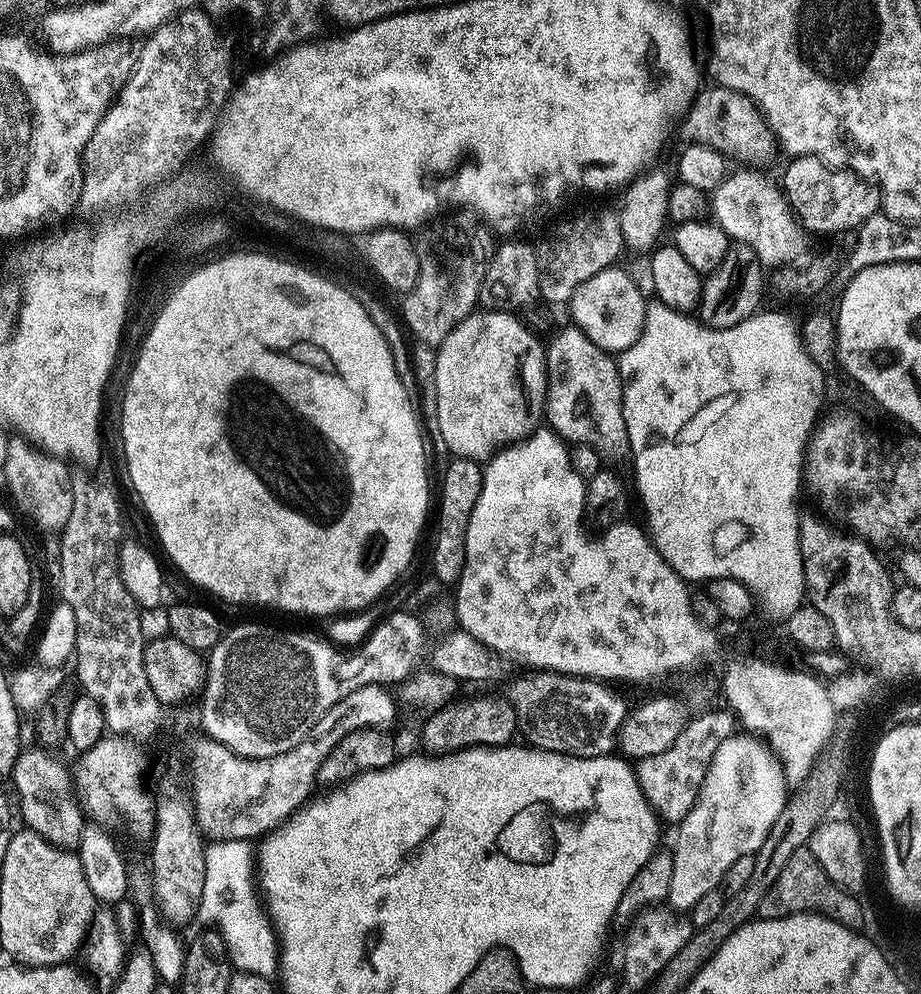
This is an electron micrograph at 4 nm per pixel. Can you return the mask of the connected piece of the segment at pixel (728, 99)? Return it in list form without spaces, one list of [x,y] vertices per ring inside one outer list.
[[[711,87],[697,92],[696,101],[683,113],[684,121],[680,124],[683,143],[710,146],[733,161],[770,159],[772,148],[774,149],[774,137],[755,105],[729,88]]]

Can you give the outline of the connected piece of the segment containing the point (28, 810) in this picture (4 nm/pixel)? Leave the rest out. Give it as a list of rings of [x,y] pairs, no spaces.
[[[25,747],[21,751],[10,773],[10,781],[16,787],[19,819],[21,816],[23,823],[42,838],[46,838],[46,842],[59,848],[75,850],[82,838],[86,817],[83,812],[85,809],[78,799],[73,773],[69,765],[67,768],[58,757],[51,756],[47,747],[35,747]]]

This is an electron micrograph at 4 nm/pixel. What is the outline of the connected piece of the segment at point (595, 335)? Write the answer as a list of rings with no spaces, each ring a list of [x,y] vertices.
[[[613,266],[594,274],[590,282],[582,282],[578,290],[574,290],[570,301],[572,308],[571,323],[581,328],[603,352],[619,354],[624,352],[644,332],[644,315],[648,304],[640,293],[640,288],[620,269],[620,266]]]

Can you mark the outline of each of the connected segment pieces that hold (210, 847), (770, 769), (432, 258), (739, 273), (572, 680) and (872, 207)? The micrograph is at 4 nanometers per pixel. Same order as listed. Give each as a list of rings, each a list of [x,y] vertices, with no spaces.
[[[213,840],[204,849],[206,854],[206,886],[204,887],[204,902],[198,906],[196,911],[196,920],[199,923],[204,923],[204,926],[214,926],[215,931],[222,934],[222,938],[228,947],[228,956],[232,960],[232,967],[236,972],[249,972],[250,974],[258,974],[259,976],[266,976],[269,978],[277,975],[278,969],[281,967],[281,941],[278,939],[278,932],[274,927],[273,918],[266,911],[265,901],[262,899],[261,889],[258,887],[258,856],[254,851],[252,853],[253,845],[246,840]]]
[[[734,734],[730,739],[724,740],[722,746],[718,746],[690,814],[686,814],[684,821],[678,825],[677,832],[680,833],[676,836],[676,845],[671,845],[670,848],[673,870],[666,901],[667,907],[677,913],[687,913],[694,906],[694,902],[698,902],[698,898],[710,894],[710,890],[720,888],[726,870],[730,870],[730,866],[734,866],[738,858],[755,856],[762,842],[766,842],[774,822],[778,822],[778,814],[782,814],[786,807],[784,769],[762,740],[752,734],[743,735]]]
[[[456,216],[453,220],[433,219],[415,233],[418,258],[418,282],[403,297],[402,324],[422,344],[438,346],[474,311],[477,311],[480,287],[486,278],[488,263],[494,251],[494,232],[483,219]]]
[[[729,243],[726,250],[726,258],[713,272],[707,273],[703,277],[704,289],[700,295],[700,306],[698,309],[698,319],[706,328],[733,328],[738,326],[746,318],[750,318],[761,307],[760,299],[764,296],[764,272],[765,265],[760,263],[759,258],[754,254],[754,250],[745,244]]]
[[[532,670],[527,674],[528,676],[520,676],[517,680],[512,680],[508,684],[508,693],[506,699],[512,705],[512,710],[516,715],[516,726],[519,735],[524,735],[523,743],[533,748],[541,748],[542,750],[550,750],[551,752],[561,752],[567,756],[607,756],[615,753],[618,748],[618,737],[621,735],[621,728],[624,725],[624,720],[627,719],[630,713],[629,705],[624,705],[624,700],[616,692],[611,692],[607,683],[590,680],[583,676],[569,676],[562,672],[546,672],[543,670]]]
[[[797,156],[787,161],[782,191],[788,207],[805,233],[821,232],[832,236],[835,232],[851,233],[880,208],[880,193],[855,172],[834,168],[818,156]]]

